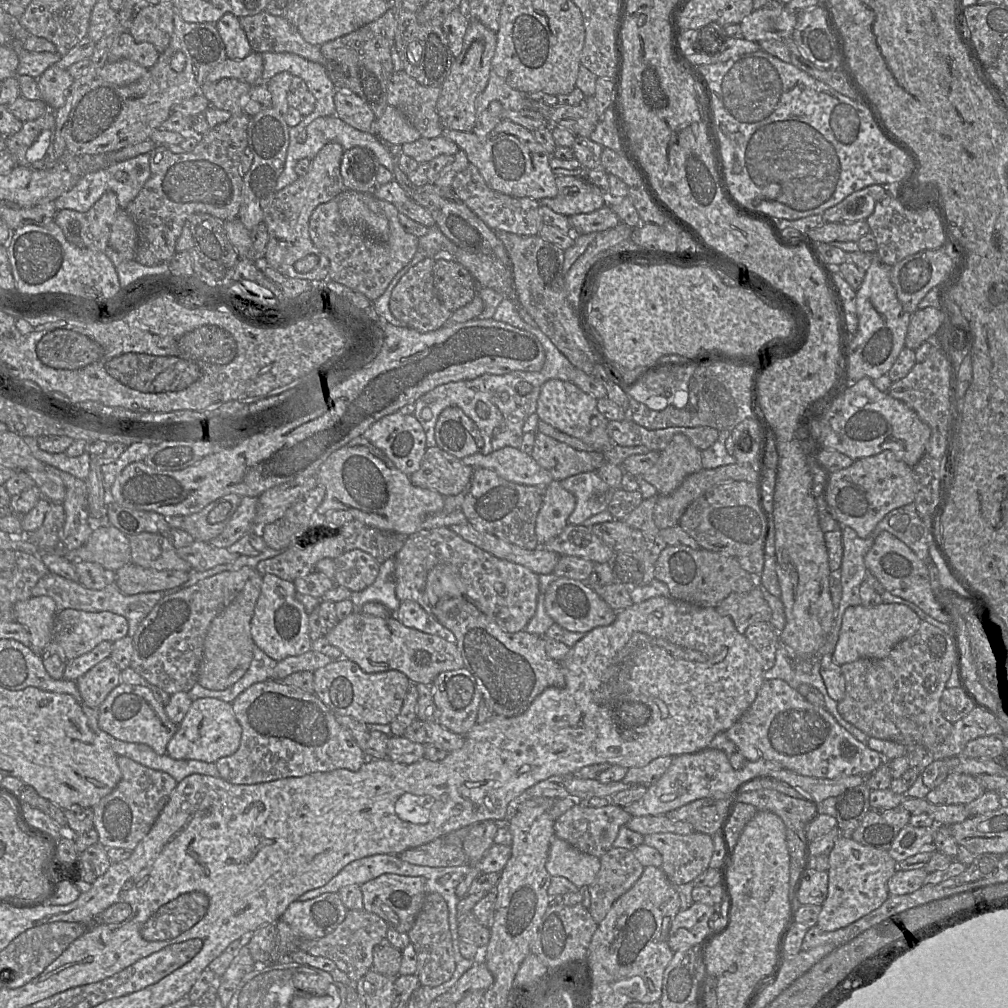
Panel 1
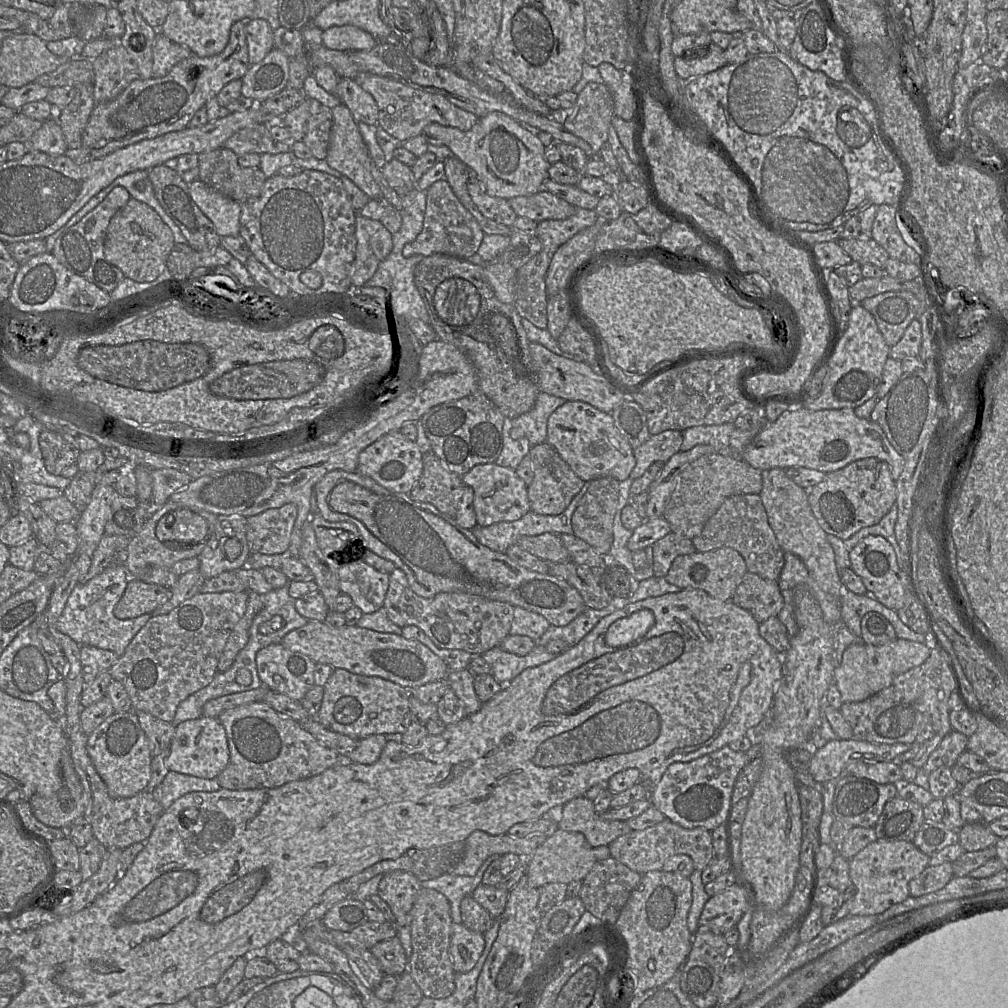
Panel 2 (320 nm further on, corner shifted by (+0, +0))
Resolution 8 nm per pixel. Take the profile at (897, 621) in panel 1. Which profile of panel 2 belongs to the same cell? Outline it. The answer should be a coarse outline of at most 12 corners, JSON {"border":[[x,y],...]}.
{"border":[[900,638],[849,646],[834,670],[842,703],[866,700],[924,663]]}

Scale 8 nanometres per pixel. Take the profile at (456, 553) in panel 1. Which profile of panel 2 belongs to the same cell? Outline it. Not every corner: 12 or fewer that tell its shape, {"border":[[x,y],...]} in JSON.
{"border":[[397,567],[383,607],[437,647],[481,655],[510,635],[511,604],[473,594],[423,598]]}

